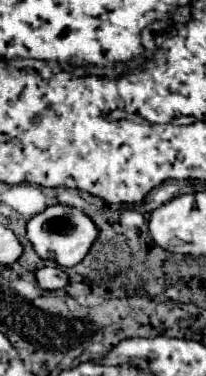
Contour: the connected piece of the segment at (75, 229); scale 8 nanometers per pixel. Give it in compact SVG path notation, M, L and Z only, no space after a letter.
M67 205L47 207L43 213L31 217L31 221L27 223L27 239L33 243L35 251L43 259L57 261L61 267L77 265L87 255L97 235L99 235L99 229L93 223L93 219L87 217L83 211Z

